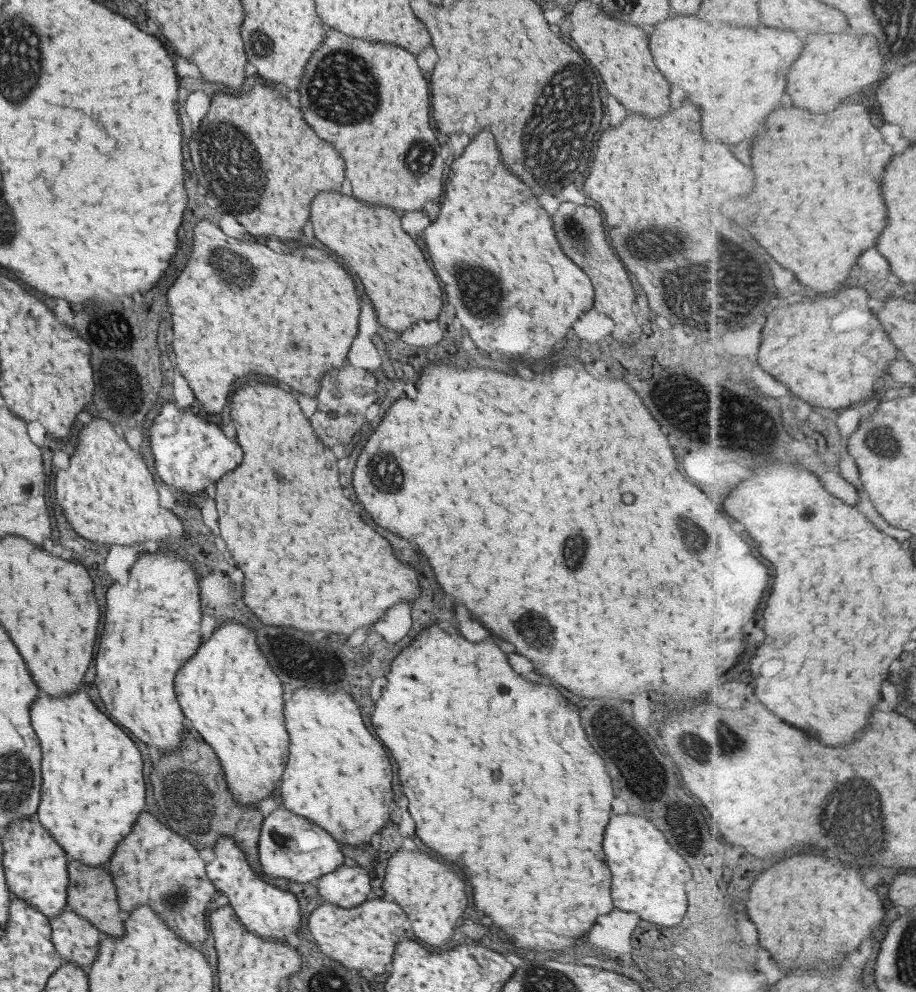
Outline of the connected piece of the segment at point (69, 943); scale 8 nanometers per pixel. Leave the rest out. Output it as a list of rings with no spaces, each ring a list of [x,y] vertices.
[[[66,908],[49,919],[51,941],[64,962],[73,962],[88,973],[95,961],[102,932],[78,913]]]

